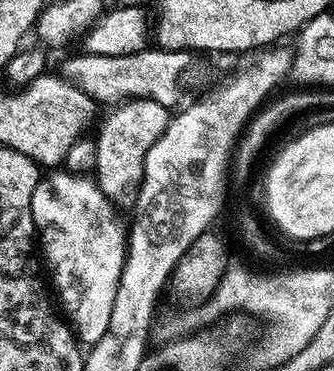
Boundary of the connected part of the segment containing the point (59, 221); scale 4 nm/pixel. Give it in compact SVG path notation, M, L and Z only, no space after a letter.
M55 169L44 174L40 178L37 189L33 189L31 198L31 212L37 228L37 239L41 244L41 255L45 260L46 270L47 267L51 270L50 282L53 284L54 294L61 304L62 314L74 338L83 345L95 344L104 336L105 329L108 328L113 297L117 294L123 261L127 256L128 240L125 238L125 227L124 224L123 227L119 224L113 203L101 191L94 178L72 175L66 169Z

